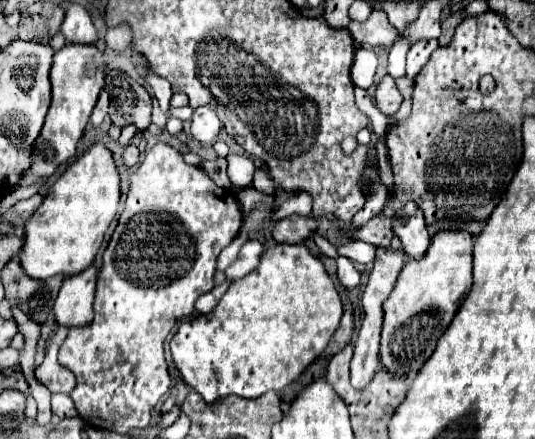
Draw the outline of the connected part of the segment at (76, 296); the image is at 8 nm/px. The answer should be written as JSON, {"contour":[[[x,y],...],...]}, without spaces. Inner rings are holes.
{"contour":[[[90,265],[78,275],[64,279],[60,293],[54,301],[54,315],[58,325],[76,327],[94,319],[94,295],[96,295],[98,269]]]}

